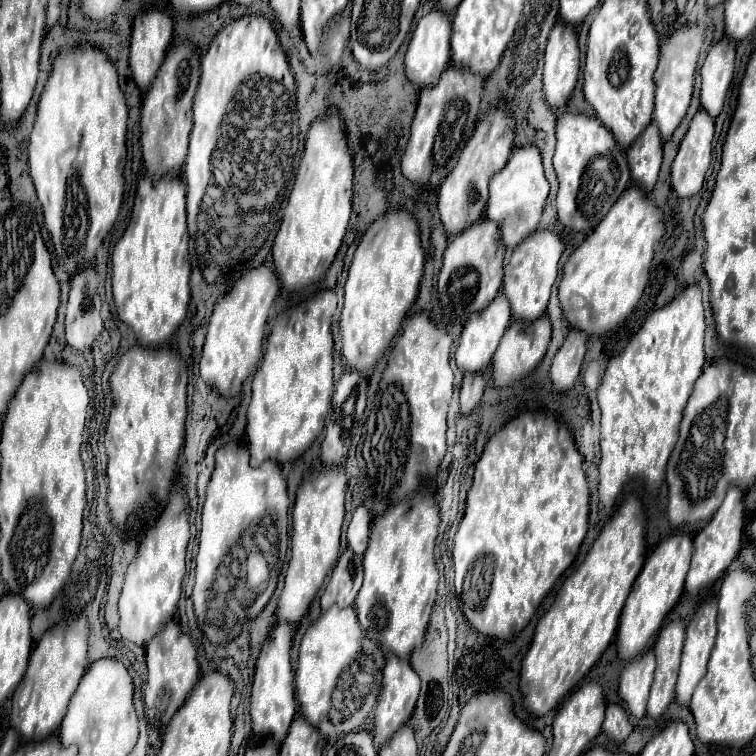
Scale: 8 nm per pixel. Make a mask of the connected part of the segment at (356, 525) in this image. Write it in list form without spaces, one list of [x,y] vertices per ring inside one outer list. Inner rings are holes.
[[[361,504],[355,508],[353,512],[353,518],[349,522],[349,528],[347,528],[347,542],[349,546],[353,548],[353,552],[357,556],[363,556],[365,548],[367,548],[367,542],[369,542],[369,526],[371,526],[371,514],[369,510]]]

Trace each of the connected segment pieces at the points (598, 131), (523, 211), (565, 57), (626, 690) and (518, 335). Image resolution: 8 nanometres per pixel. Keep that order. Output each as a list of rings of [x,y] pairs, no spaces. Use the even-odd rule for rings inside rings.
[[[565,112],[559,120],[557,120],[557,148],[555,148],[555,156],[553,156],[553,168],[557,172],[557,180],[559,180],[559,192],[557,192],[557,214],[559,214],[559,222],[575,232],[591,232],[599,218],[583,218],[577,210],[577,192],[581,186],[581,176],[585,172],[585,166],[599,154],[611,154],[615,156],[617,152],[617,144],[613,134],[597,120],[597,118],[589,118],[585,114],[571,114]]]
[[[537,146],[515,148],[511,152],[507,166],[491,178],[489,200],[485,208],[485,216],[501,228],[507,250],[513,250],[519,242],[523,242],[531,232],[537,230],[547,194],[549,194],[549,182],[543,174],[539,148]]]
[[[557,20],[545,48],[543,94],[553,108],[565,106],[579,76],[579,46],[575,30]]]
[[[647,650],[637,660],[629,662],[619,676],[619,696],[627,704],[629,712],[635,718],[645,716],[645,706],[649,698],[649,688],[653,682],[655,670],[655,656],[653,650]]]
[[[547,316],[537,318],[535,322],[513,322],[501,338],[497,352],[493,354],[493,382],[495,386],[505,386],[515,382],[517,378],[533,372],[537,364],[543,360],[547,346],[551,340],[551,322]]]

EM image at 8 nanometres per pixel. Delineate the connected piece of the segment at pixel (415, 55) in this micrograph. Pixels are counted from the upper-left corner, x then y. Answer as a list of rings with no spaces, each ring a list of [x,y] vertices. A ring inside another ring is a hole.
[[[435,8],[417,22],[405,54],[405,72],[411,82],[423,88],[423,86],[433,86],[439,80],[441,72],[449,66],[451,60],[449,38],[451,38],[451,18],[449,14],[443,14],[443,10]]]

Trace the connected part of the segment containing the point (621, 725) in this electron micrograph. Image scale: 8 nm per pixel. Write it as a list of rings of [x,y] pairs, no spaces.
[[[609,704],[603,722],[603,734],[607,734],[613,742],[621,744],[631,732],[633,732],[633,724],[629,722],[627,712],[619,704]]]

